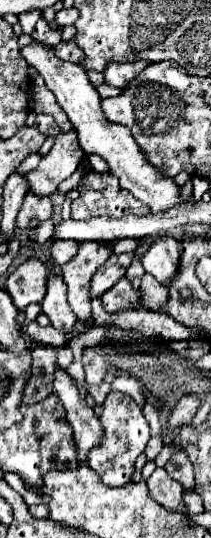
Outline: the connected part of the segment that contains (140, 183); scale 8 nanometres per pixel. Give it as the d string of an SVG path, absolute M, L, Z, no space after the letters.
M31 40L31 44L21 48L21 56L27 60L29 66L37 68L37 72L43 76L47 88L55 94L59 106L65 110L67 118L71 120L71 124L77 132L77 138L79 138L83 152L87 156L95 154L95 156L103 158L109 164L109 172L119 178L119 184L123 190L129 190L137 200L147 204L151 208L151 212L163 212L163 210L169 210L169 208L179 206L179 204L195 202L193 198L185 200L181 196L181 186L177 186L173 178L165 176L159 168L155 168L147 160L145 152L133 140L131 130L127 126L113 124L105 118L105 114L101 110L101 98L99 98L95 86L89 82L87 72L79 64L59 60L55 56L53 48L45 42L39 42L39 40Z

